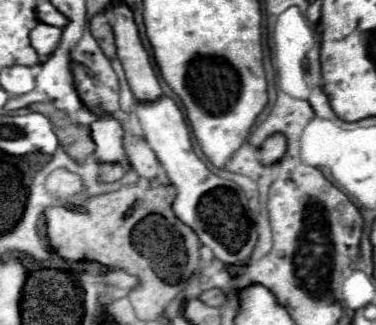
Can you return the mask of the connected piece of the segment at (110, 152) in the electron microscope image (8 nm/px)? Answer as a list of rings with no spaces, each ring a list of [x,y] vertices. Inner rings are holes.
[[[109,115],[99,117],[95,123],[89,125],[95,141],[95,159],[99,163],[121,163],[125,161],[123,151],[123,129],[117,119],[109,119]]]

